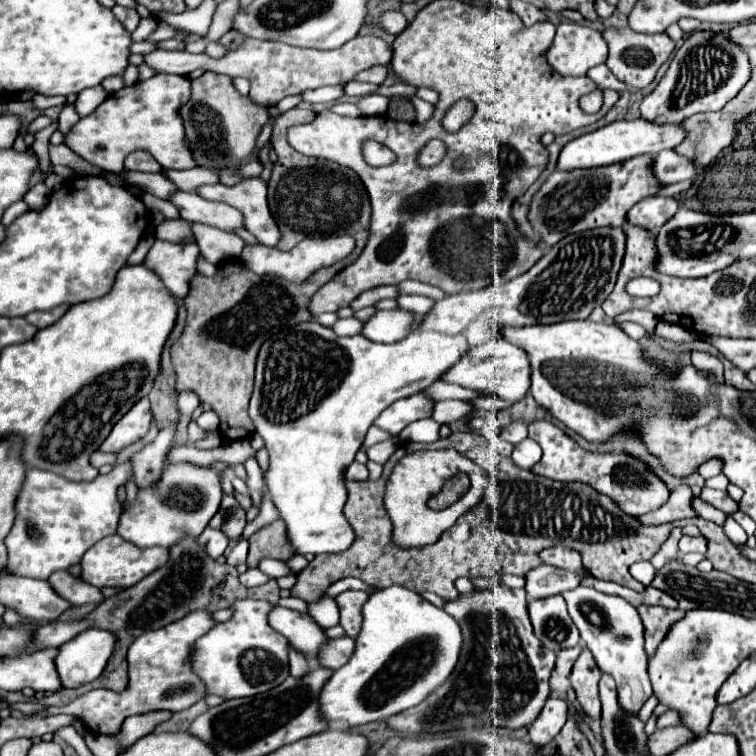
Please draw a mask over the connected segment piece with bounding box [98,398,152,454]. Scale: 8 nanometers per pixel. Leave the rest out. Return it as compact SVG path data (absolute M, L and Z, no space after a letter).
M142 398L128 414L124 414L124 418L120 418L120 422L116 422L116 426L112 428L112 432L100 444L98 450L118 454L126 446L130 446L130 444L138 442L140 438L144 438L146 432L150 430L150 424L152 424L150 400Z

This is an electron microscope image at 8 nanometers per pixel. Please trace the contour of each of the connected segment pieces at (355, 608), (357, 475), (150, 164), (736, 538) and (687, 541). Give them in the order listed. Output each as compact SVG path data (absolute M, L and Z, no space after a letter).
M346 591L338 594L336 602L340 606L340 626L346 630L350 638L356 638L362 626L362 606L369 598L362 591Z
M357 461L352 462L346 470L346 480L368 480L368 468Z
M144 150L128 154L124 160L124 168L138 170L138 172L162 172L162 166Z
M726 518L724 532L726 532L726 536L728 536L734 544L746 544L746 540L748 540L746 532L742 530L742 526L740 526L734 518Z
M682 536L680 538L680 552L700 552L706 554L706 538L704 536Z

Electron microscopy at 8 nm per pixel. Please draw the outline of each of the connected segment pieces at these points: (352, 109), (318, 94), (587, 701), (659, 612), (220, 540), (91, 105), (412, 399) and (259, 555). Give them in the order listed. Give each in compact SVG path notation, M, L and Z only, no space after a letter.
M338 102L332 106L332 112L340 114L340 116L352 116L352 118L358 118L362 116L362 112L354 106L354 104L344 104L344 102Z
M322 86L316 90L306 90L302 94L304 102L334 102L344 96L344 86Z
M582 648L582 654L578 656L572 674L572 688L576 690L576 698L582 706L582 710L590 718L600 718L600 698L598 698L598 682L600 682L600 670L594 662L594 658L588 648Z
M640 606L638 614L640 614L644 628L646 628L644 636L646 636L648 656L654 656L656 648L666 638L670 626L686 616L684 610L668 610L668 608L662 608L662 606Z
M206 528L200 536L198 536L198 542L208 550L208 554L212 558L218 558L224 554L226 546L228 546L228 536L222 532L222 530L216 530L216 528Z
M96 86L96 88L86 88L78 94L78 100L76 100L76 110L80 116L88 116L92 114L104 100L108 98L108 92L102 88L102 86Z
M414 394L402 400L396 400L392 406L388 406L378 418L376 426L390 434L400 434L408 424L432 416L434 402L428 398L428 394Z
M276 520L250 536L250 552L246 564L248 568L256 568L262 558L290 560L292 550L294 548L286 538L286 524L282 520Z

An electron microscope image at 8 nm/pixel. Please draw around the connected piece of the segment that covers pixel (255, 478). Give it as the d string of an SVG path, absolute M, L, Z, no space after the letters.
M252 458L248 460L246 464L246 472L248 472L248 488L250 488L250 498L256 506L260 506L260 498L262 498L262 492L266 490L266 484L264 484L264 472L262 468L258 466L258 462Z

